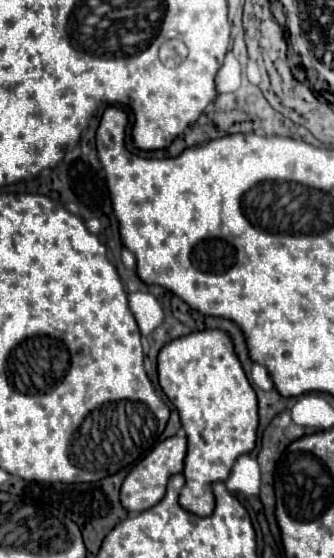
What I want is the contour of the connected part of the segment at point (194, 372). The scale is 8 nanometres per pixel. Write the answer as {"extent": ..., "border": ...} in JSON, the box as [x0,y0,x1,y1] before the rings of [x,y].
{"extent":[157,329,257,517],"border":[[[205,329],[169,341],[157,355],[157,375],[163,393],[177,407],[181,427],[187,433],[185,485],[179,505],[199,517],[215,509],[211,483],[225,481],[239,455],[257,443],[257,397],[233,353],[231,337],[219,329]]]}

